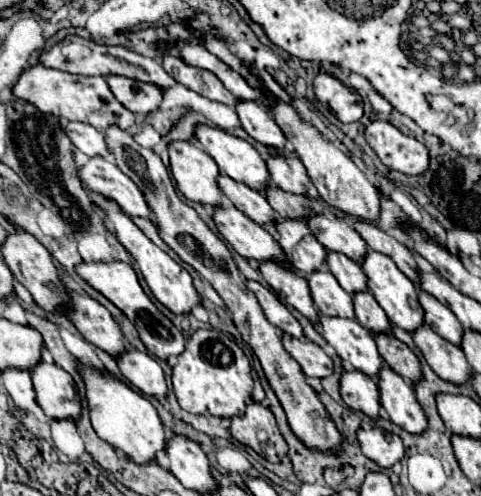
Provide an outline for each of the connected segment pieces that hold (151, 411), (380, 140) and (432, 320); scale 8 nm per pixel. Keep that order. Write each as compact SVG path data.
M84 367L80 369L80 373L86 383L90 419L98 437L110 443L114 449L122 449L126 457L138 465L156 463L158 451L166 449L166 433L152 403L110 373L100 373Z
M374 121L366 127L364 137L380 161L404 175L420 175L428 169L428 149L410 135L400 133L386 121Z
M420 291L418 293L418 301L426 311L426 317L424 317L426 325L434 333L438 333L442 339L446 339L452 345L460 347L460 341L462 341L462 335L464 335L464 327L460 325L456 315L446 305L442 305L436 297L432 297L430 293Z

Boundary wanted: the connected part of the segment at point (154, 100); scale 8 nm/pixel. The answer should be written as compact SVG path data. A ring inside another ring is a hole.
M112 75L106 79L110 85L110 91L114 97L132 113L152 113L160 107L162 103L162 93L156 85L150 83L140 83L128 77L118 77Z

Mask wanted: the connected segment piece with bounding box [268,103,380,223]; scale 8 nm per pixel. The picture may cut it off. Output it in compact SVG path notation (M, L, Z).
M278 103L274 109L268 109L268 111L272 113L274 121L278 123L278 127L286 135L286 139L292 143L294 151L298 153L300 161L304 163L320 197L328 205L344 211L350 217L374 223L380 217L380 195L378 195L378 189L366 179L366 175L356 167L352 157L346 151L340 151L334 143L326 141L320 135L320 131L312 123L304 121L290 103Z

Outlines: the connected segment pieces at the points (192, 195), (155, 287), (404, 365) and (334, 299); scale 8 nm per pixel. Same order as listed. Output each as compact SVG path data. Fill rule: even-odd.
M174 141L168 145L170 151L170 169L178 183L178 189L186 199L220 207L222 191L218 187L218 165L216 161L186 141Z
M96 197L96 203L100 205L100 209L102 209L102 213L106 215L106 219L112 223L114 235L116 235L116 239L120 241L120 245L122 245L122 247L132 255L132 259L136 261L136 265L138 265L138 269L140 269L140 273L142 273L146 285L150 287L152 295L154 295L164 307L168 307L168 309L170 309L172 313L176 313L176 315L190 313L190 309L200 303L200 297L198 297L198 293L196 293L196 289L194 289L194 285L192 285L192 277L188 275L188 271L186 271L184 267L180 267L168 253L164 253L160 247L156 247L156 245L132 223L132 219L130 219L112 199L108 199L108 197Z
M374 335L374 341L378 345L380 355L384 357L384 361L390 365L392 371L396 371L400 377L410 379L410 381L422 381L422 369L420 369L420 361L418 357L408 349L408 345L404 345L402 341L398 341L394 335Z
M324 269L324 271L314 271L308 277L308 285L314 297L316 307L320 309L322 315L326 317L346 317L346 319L354 319L354 303L352 303L352 295L348 295L340 283L336 281L336 277Z

